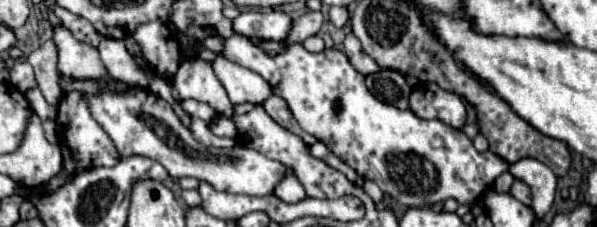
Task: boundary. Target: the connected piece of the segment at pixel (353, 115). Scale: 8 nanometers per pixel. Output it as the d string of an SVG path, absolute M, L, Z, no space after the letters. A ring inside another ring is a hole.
M233 35L225 39L223 57L259 73L271 85L273 93L287 101L293 117L297 117L297 123L301 125L301 129L305 129L305 133L317 137L317 141L325 143L333 155L337 155L347 165L351 165L361 177L377 183L383 189L383 193L387 193L401 205L431 207L445 199L455 199L459 205L473 203L479 199L479 195L483 197L493 187L493 181L503 171L509 169L509 163L497 157L495 153L491 151L479 153L473 147L473 141L463 131L453 129L443 121L421 119L409 109L401 111L393 105L385 105L383 101L377 101L365 87L365 75L355 71L349 59L345 57L345 53L337 49L323 49L319 53L309 53L303 45L293 43L293 45L285 45L281 53L271 57L249 37ZM335 101L341 101L339 111L335 111Z

